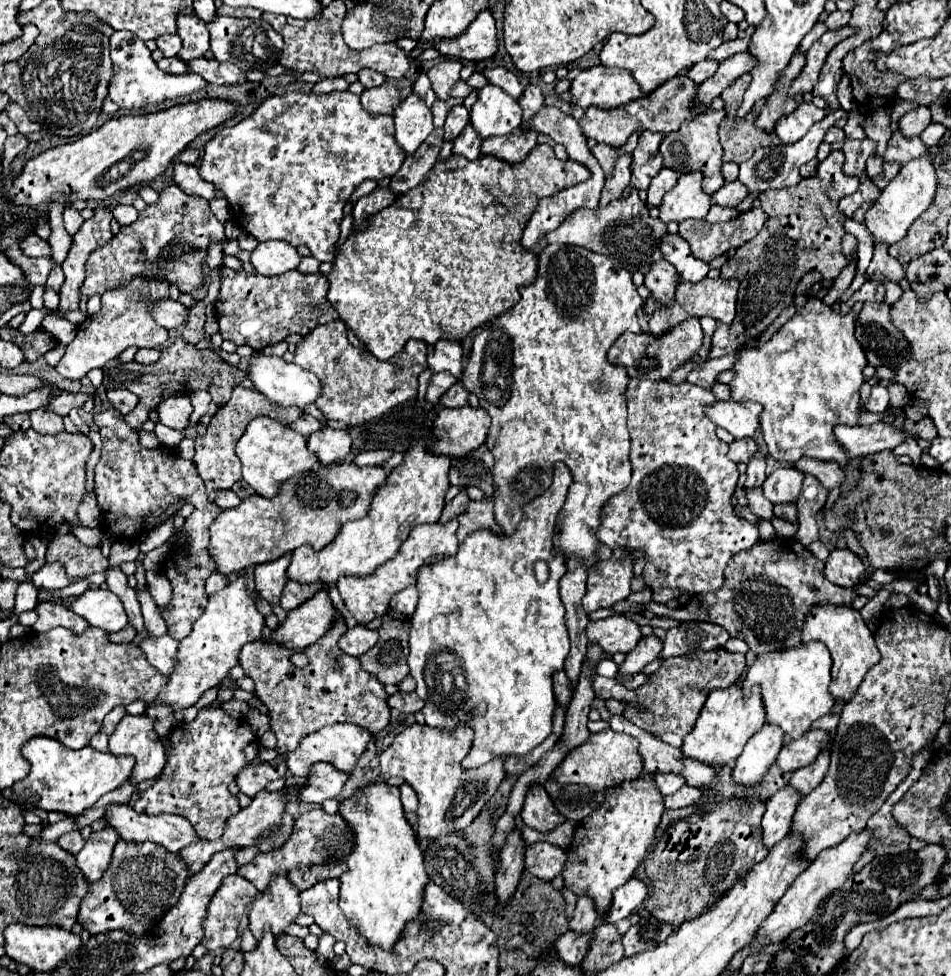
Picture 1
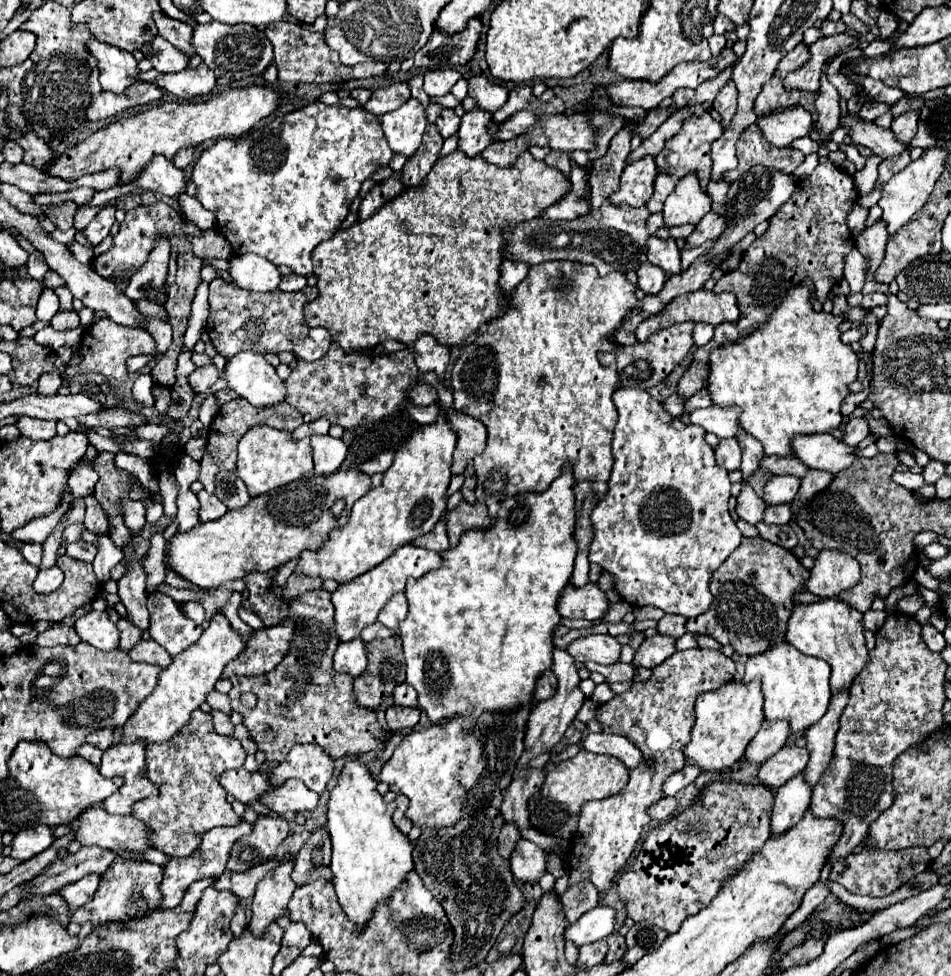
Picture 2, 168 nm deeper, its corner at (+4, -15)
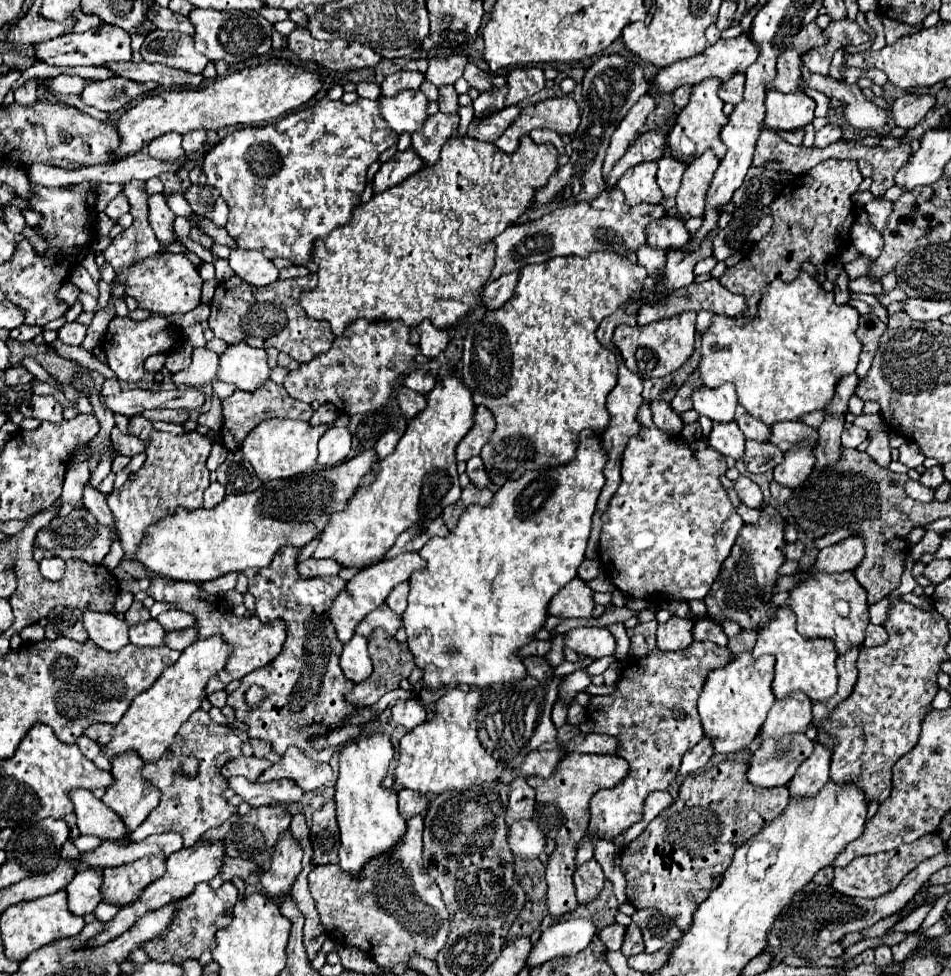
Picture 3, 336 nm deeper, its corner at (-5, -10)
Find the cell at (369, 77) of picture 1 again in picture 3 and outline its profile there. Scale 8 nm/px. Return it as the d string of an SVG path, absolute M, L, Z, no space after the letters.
M358 83L356 85L356 93L360 97L366 97L366 99L378 99L380 87L376 83Z

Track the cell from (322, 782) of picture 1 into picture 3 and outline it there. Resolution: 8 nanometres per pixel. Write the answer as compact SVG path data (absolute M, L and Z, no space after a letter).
M242 777L228 779L228 785L252 807L262 807L262 805L288 805L296 803L304 797L304 791L288 779L282 781L270 781L270 783L252 783Z

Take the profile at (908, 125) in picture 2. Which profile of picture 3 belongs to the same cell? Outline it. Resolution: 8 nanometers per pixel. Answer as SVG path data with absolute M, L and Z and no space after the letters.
M904 95L892 103L892 119L902 129L916 127L932 109L934 97L930 95Z

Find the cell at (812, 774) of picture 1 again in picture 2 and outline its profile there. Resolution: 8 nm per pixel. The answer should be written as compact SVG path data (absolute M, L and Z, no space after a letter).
M847 690L833 694L825 716L821 720L817 720L817 724L807 728L805 740L807 740L807 750L809 750L809 762L805 766L803 776L811 786L817 784L817 780L821 778L821 774L825 772L825 768L831 762L835 734L839 728L839 716L841 716L843 708L847 706L847 700L849 700L847 694L849 694Z

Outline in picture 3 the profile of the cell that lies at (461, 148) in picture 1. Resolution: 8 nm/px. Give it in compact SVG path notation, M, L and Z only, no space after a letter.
M502 87L498 91L480 93L480 97L474 101L474 119L484 119L486 115L494 115L502 111L506 93L508 93L508 87Z

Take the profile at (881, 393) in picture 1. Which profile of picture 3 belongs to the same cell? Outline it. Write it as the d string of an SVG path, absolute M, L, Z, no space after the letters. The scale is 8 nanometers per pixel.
M852 425L850 429L844 429L844 433L842 433L842 445L856 449L862 441L866 441L866 437L868 437L866 429Z

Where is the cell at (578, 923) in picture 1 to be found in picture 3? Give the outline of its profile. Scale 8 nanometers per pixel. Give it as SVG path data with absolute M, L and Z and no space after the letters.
M588 861L580 867L576 867L574 871L574 887L576 887L576 897L580 905L586 905L590 901L594 901L602 889L604 889L606 877L602 873L602 867L598 865L598 861Z

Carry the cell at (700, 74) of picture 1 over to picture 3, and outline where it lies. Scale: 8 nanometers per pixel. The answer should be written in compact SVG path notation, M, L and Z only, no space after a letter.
M682 85L682 87L678 87L678 89L672 93L672 95L674 95L674 105L676 105L678 109L686 107L686 103L688 103L688 99L690 99L690 91L692 91L690 85Z

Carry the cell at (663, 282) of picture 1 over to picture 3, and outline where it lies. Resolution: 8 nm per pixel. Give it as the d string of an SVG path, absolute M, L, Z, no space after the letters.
M644 245L638 249L636 255L638 255L638 263L648 269L650 277L656 281L662 281L662 265L666 265L666 251Z

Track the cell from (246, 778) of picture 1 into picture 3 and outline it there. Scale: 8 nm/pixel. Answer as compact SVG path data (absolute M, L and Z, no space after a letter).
M236 757L236 759L228 761L228 763L222 767L222 775L224 775L226 779L242 775L242 777L246 777L246 779L250 779L250 781L256 781L256 779L262 775L262 771L266 771L270 765L272 765L272 763L270 763L268 759Z

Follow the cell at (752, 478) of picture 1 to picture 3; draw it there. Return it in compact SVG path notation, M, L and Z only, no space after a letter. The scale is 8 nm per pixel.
M742 415L742 417L738 417L736 419L736 423L738 423L738 427L742 429L742 433L744 433L744 437L746 439L756 439L756 441L770 441L770 429L762 423L762 421L758 421L758 419L754 419L752 415Z

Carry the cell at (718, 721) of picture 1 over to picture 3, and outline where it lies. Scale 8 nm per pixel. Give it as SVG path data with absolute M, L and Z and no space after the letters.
M742 653L722 669L710 671L702 695L698 699L698 713L704 727L704 737L714 739L716 753L738 753L746 749L758 735L762 723L776 697L772 693L774 657L764 655L754 659L752 653Z

